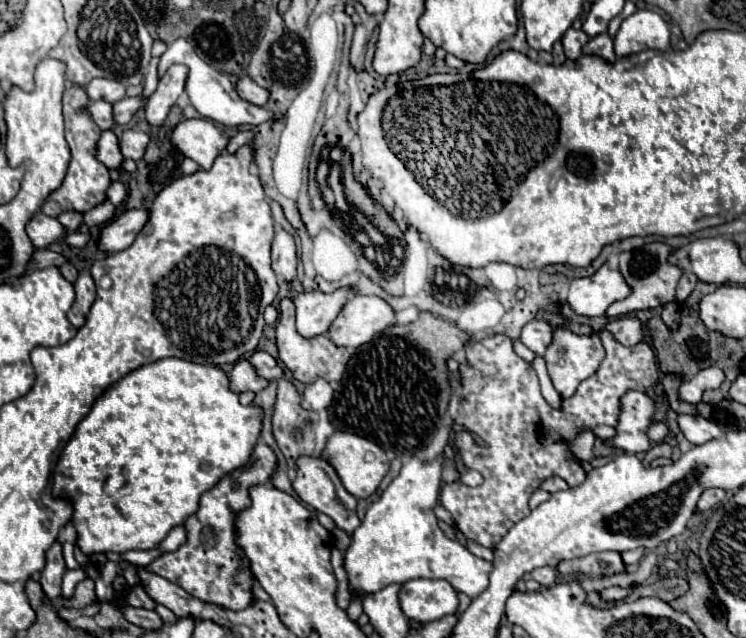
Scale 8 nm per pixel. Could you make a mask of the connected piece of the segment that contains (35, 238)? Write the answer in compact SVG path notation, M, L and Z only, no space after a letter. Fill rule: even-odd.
M37 212L27 222L27 236L31 238L35 248L45 248L63 236L63 226L57 222L57 218L45 216L43 212Z

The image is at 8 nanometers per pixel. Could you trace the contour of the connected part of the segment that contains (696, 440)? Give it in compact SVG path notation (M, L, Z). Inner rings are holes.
M679 414L677 418L679 428L683 432L683 436L691 442L691 444L705 444L713 438L719 438L723 432L717 424L709 422L703 416L691 416L691 414Z

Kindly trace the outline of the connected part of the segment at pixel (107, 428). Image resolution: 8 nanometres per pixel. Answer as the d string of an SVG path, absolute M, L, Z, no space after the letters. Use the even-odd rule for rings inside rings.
M161 358L161 360L155 360L151 364L131 370L121 380L117 380L113 386L109 386L101 396L97 396L91 412L77 424L71 440L61 450L61 456L53 472L53 496L67 500L71 504L73 526L77 530L77 546L81 548L83 554L93 554L93 552L125 554L129 550L151 550L167 536L167 532L173 526L183 524L191 514L197 512L199 498L205 490L213 488L225 474L247 464L251 450L259 438L259 432L261 432L261 410L253 404L251 406L239 404L237 394L229 390L227 374L219 366L195 364L195 362L187 362L181 358Z

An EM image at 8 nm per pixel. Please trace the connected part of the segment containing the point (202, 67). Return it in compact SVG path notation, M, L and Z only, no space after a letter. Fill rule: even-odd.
M179 38L175 40L173 44L167 46L167 50L163 52L161 56L161 62L159 62L159 76L165 74L165 70L173 64L185 64L189 68L189 76L187 76L187 96L189 96L189 102L195 106L195 110L209 118L209 120L215 120L215 122L221 122L223 126L241 126L241 124L261 124L265 120L269 120L273 116L273 112L269 108L263 108L263 106L255 106L255 104L249 104L245 102L243 98L239 98L239 94L235 92L233 84L229 82L227 76L223 76L219 70L211 68L207 62L203 62L195 50L189 46L189 42L185 38Z

